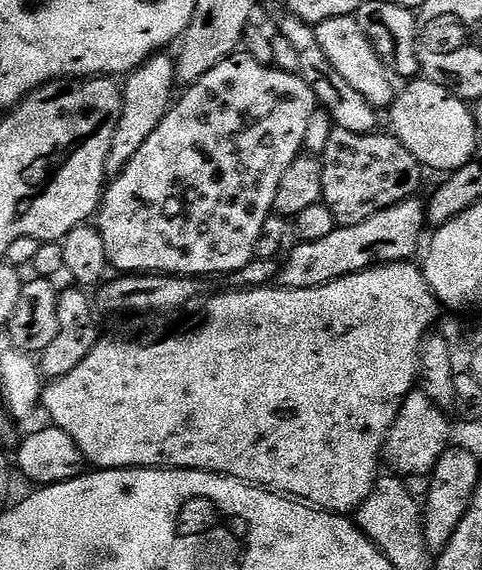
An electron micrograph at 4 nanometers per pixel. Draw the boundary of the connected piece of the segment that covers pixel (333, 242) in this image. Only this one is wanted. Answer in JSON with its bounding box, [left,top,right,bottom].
[278,196,426,290]

